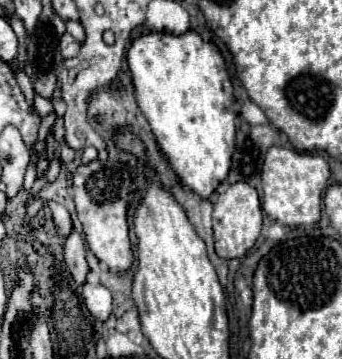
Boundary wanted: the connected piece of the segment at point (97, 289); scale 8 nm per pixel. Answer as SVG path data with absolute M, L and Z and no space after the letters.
M85 281L83 287L81 287L81 295L83 295L83 301L89 309L89 313L97 319L97 321L105 321L113 309L111 305L111 293L103 287L103 285L95 285L91 281Z

